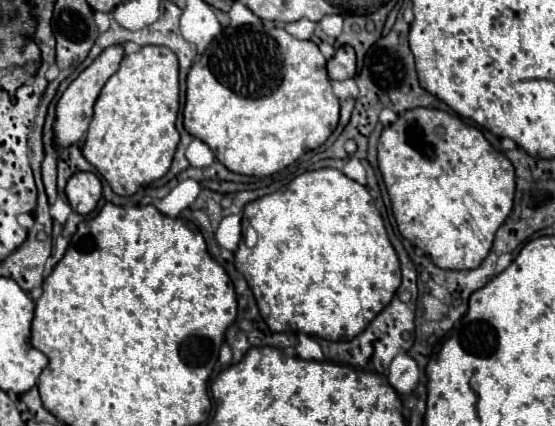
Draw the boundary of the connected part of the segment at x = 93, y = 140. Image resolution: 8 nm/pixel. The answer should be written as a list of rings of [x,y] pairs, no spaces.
[[[143,46],[139,52],[121,60],[119,70],[105,82],[93,108],[93,120],[83,144],[85,160],[99,170],[109,182],[111,190],[119,196],[133,196],[143,184],[159,180],[171,166],[173,154],[179,144],[179,132],[175,128],[179,110],[179,64],[173,50],[167,46]]]

